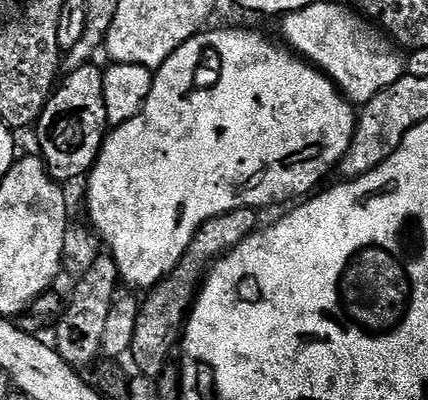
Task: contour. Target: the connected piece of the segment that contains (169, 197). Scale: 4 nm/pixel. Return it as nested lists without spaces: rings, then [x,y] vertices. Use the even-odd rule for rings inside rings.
[[[216,28],[213,32],[208,31],[201,30],[190,37],[154,72],[151,94],[144,104],[144,109],[134,118],[130,118],[130,122],[117,124],[109,131],[104,137],[104,145],[100,147],[100,156],[86,177],[88,216],[92,219],[97,234],[108,243],[107,249],[117,262],[119,279],[124,284],[133,284],[136,288],[144,288],[143,290],[150,290],[162,277],[170,275],[176,269],[190,242],[210,218],[239,208],[265,210],[264,208],[270,207],[271,204],[284,204],[287,200],[296,202],[315,193],[325,183],[323,180],[334,172],[344,159],[350,142],[356,137],[357,109],[332,83],[332,79],[325,76],[319,68],[305,62],[287,47],[279,48],[278,45],[271,44],[266,37],[259,36],[256,32],[243,32],[240,28]]]

